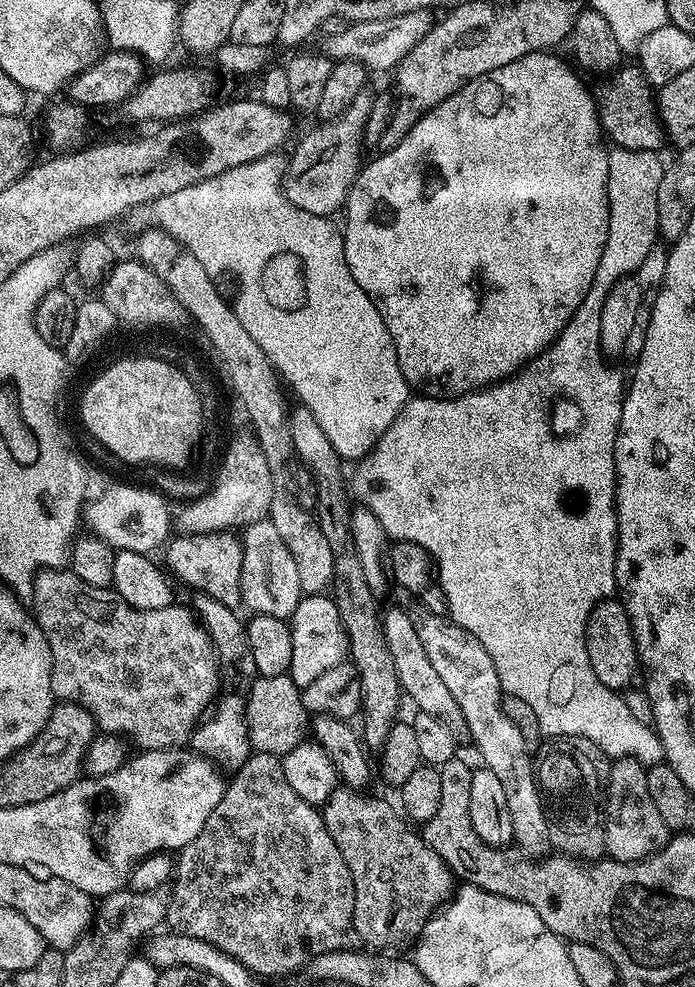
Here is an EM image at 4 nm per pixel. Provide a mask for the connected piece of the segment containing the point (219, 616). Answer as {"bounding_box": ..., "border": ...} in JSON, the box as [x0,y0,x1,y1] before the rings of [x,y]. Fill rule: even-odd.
{"bounding_box":[190,595,258,770],"border":[[[197,595],[195,599],[195,611],[216,648],[216,659],[220,662],[223,687],[229,688],[232,692],[225,691],[219,697],[211,715],[195,728],[192,732],[190,748],[196,755],[205,756],[211,764],[216,765],[217,769],[235,770],[241,768],[254,751],[248,737],[248,701],[241,695],[247,693],[258,675],[254,666],[254,657],[250,651],[248,630],[245,621],[243,619],[240,621],[236,617],[237,609],[226,606],[209,596]],[[236,692],[240,692],[240,696]]]}

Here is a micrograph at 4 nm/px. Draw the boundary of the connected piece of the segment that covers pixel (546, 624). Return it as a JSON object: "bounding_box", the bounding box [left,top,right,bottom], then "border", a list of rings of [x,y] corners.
{"bounding_box":[350,147,665,766],"border":[[[613,147],[608,154],[608,233],[606,234],[606,246],[602,250],[602,258],[598,262],[598,274],[594,274],[594,282],[590,286],[590,290],[586,294],[586,298],[582,302],[582,306],[578,306],[578,310],[574,310],[574,314],[570,318],[570,322],[566,322],[566,326],[558,334],[558,338],[553,344],[548,345],[540,355],[529,360],[515,376],[509,376],[508,379],[500,381],[499,384],[493,384],[487,388],[482,388],[478,392],[467,392],[465,396],[449,396],[441,398],[439,396],[425,396],[423,394],[413,395],[402,406],[402,410],[394,418],[394,422],[390,422],[390,426],[382,434],[382,438],[378,438],[376,445],[372,447],[372,451],[355,465],[356,473],[350,476],[350,492],[358,501],[359,507],[368,508],[370,514],[374,514],[374,518],[378,518],[378,522],[382,522],[382,530],[386,530],[386,534],[393,540],[409,540],[418,546],[422,546],[432,555],[435,571],[438,573],[438,583],[442,586],[442,590],[446,594],[446,602],[448,603],[448,616],[458,626],[462,626],[470,634],[474,634],[474,638],[478,638],[478,642],[486,650],[486,654],[490,654],[490,658],[494,662],[494,670],[498,670],[498,678],[500,679],[500,687],[507,695],[514,698],[522,698],[522,702],[526,702],[526,706],[530,706],[530,710],[534,710],[534,714],[538,718],[538,726],[541,733],[545,737],[553,736],[577,736],[578,738],[586,738],[590,742],[594,742],[594,746],[598,746],[598,750],[602,750],[605,756],[609,758],[619,758],[621,756],[629,756],[634,758],[638,763],[645,766],[651,766],[661,763],[664,760],[664,751],[662,750],[662,742],[660,735],[656,732],[655,727],[638,722],[638,718],[634,718],[634,714],[630,714],[630,710],[626,707],[623,695],[615,688],[607,688],[602,686],[602,682],[598,682],[597,676],[594,674],[594,666],[590,666],[590,654],[586,654],[586,642],[584,641],[584,623],[588,620],[590,610],[600,600],[607,600],[616,592],[616,467],[614,466],[614,446],[616,445],[616,435],[618,434],[618,426],[622,418],[622,406],[624,405],[624,393],[626,391],[625,381],[620,381],[620,376],[612,368],[607,368],[603,364],[602,353],[598,347],[600,338],[600,319],[602,318],[602,306],[606,302],[606,294],[610,294],[610,290],[614,286],[614,282],[621,280],[626,274],[630,274],[634,270],[638,270],[638,266],[642,266],[646,254],[650,254],[650,250],[657,247],[660,231],[658,230],[658,182],[662,182],[662,174],[664,173],[665,161],[660,161],[661,157],[654,152],[646,150],[626,150],[625,148]]]}

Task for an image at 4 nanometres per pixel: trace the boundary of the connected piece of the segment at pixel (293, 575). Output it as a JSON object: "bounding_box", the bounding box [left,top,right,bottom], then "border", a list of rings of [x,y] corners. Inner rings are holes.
{"bounding_box":[240,518,302,620],"border":[[[265,518],[243,529],[241,562],[240,598],[243,607],[248,607],[249,613],[252,614],[283,620],[291,618],[302,598],[298,569],[294,566],[294,557],[291,556],[290,550],[286,550],[286,542],[282,542],[271,520]]]}

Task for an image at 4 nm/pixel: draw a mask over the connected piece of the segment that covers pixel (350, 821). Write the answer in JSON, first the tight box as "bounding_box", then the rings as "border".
{"bounding_box":[322,786,454,950],"border":[[[338,786],[322,806],[322,815],[354,882],[356,933],[373,949],[392,950],[395,944],[411,945],[437,909],[448,903],[454,892],[454,877],[446,862],[434,854],[423,835],[395,807],[376,796],[364,795],[368,794]]]}

